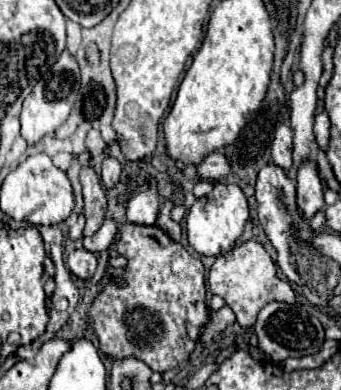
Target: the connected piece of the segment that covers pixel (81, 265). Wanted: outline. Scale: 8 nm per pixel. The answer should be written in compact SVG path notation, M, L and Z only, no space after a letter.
M74 249L66 257L66 267L78 279L90 279L96 271L96 257L86 249Z

